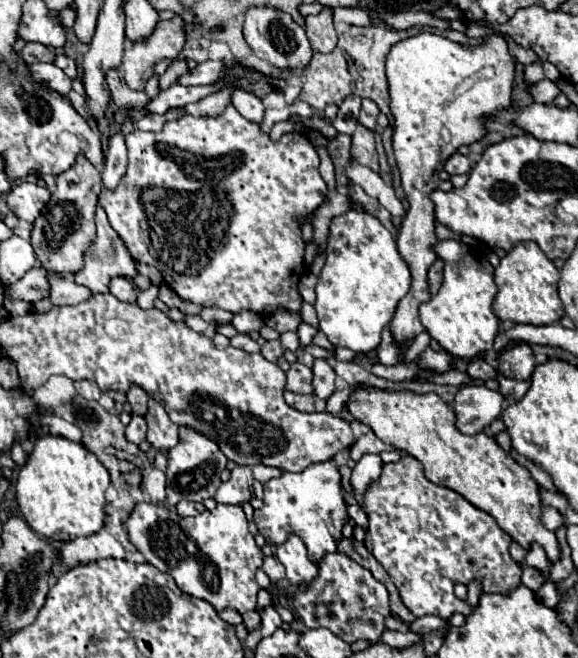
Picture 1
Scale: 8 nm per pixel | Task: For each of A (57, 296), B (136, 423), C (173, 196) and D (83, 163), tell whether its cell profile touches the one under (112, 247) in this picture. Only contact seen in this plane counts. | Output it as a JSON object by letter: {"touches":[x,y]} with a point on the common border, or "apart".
{"A":{"touches":[81,284]},"B":"apart","C":{"touches":[117,233]},"D":{"touches":[90,243]}}

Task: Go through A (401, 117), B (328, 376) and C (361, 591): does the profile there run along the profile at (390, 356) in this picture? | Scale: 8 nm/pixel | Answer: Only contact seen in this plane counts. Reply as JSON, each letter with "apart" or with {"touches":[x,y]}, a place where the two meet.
{"A":{"touches":[394,339]},"B":"apart","C":"apart"}

